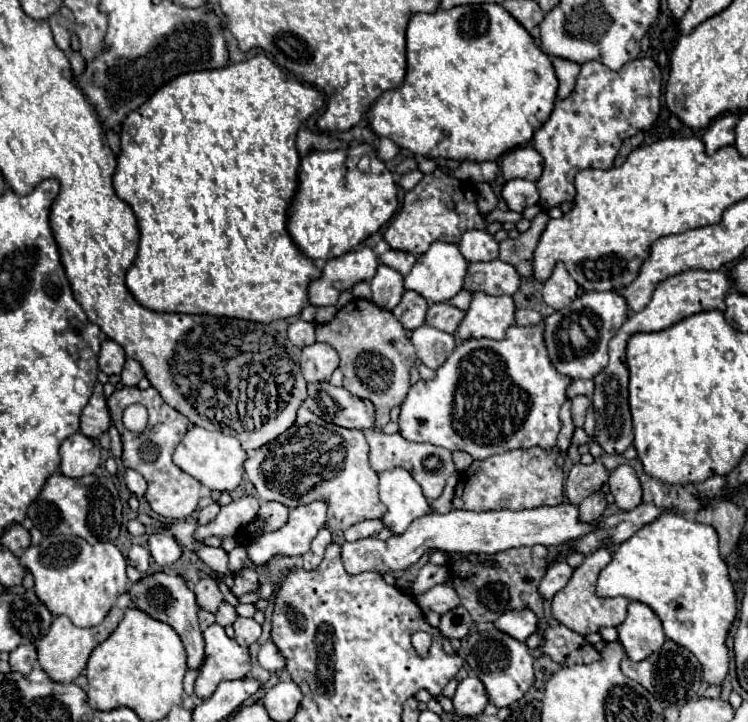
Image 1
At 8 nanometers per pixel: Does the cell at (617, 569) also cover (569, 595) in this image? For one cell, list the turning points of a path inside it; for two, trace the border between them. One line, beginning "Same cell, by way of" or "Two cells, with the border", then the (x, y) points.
Two cells, with the border (612, 550), (612, 560), (610, 560), (610, 563), (598, 576), (596, 594), (600, 598), (624, 597), (629, 601)

